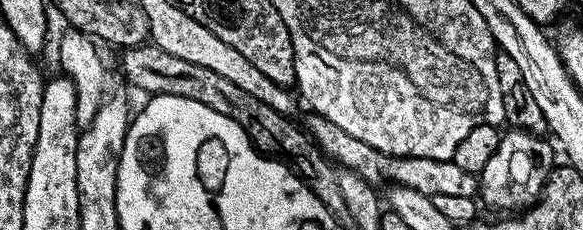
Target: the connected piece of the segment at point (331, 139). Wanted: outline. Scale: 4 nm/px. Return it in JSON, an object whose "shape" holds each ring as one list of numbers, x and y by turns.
{"shape":[[315,112,309,114,306,129,311,133,313,144,317,145,335,166,351,169,353,173,369,181,371,185,381,186,381,181,390,181,391,186,407,185,412,191,420,191,420,195,434,198,436,195,464,195,477,198,480,193,480,181,477,176,456,167,452,161,440,159,420,159,419,157,389,157,387,153,376,151,376,147,368,147,368,143,360,143,360,139,348,135,348,131,336,127,328,119]]}

